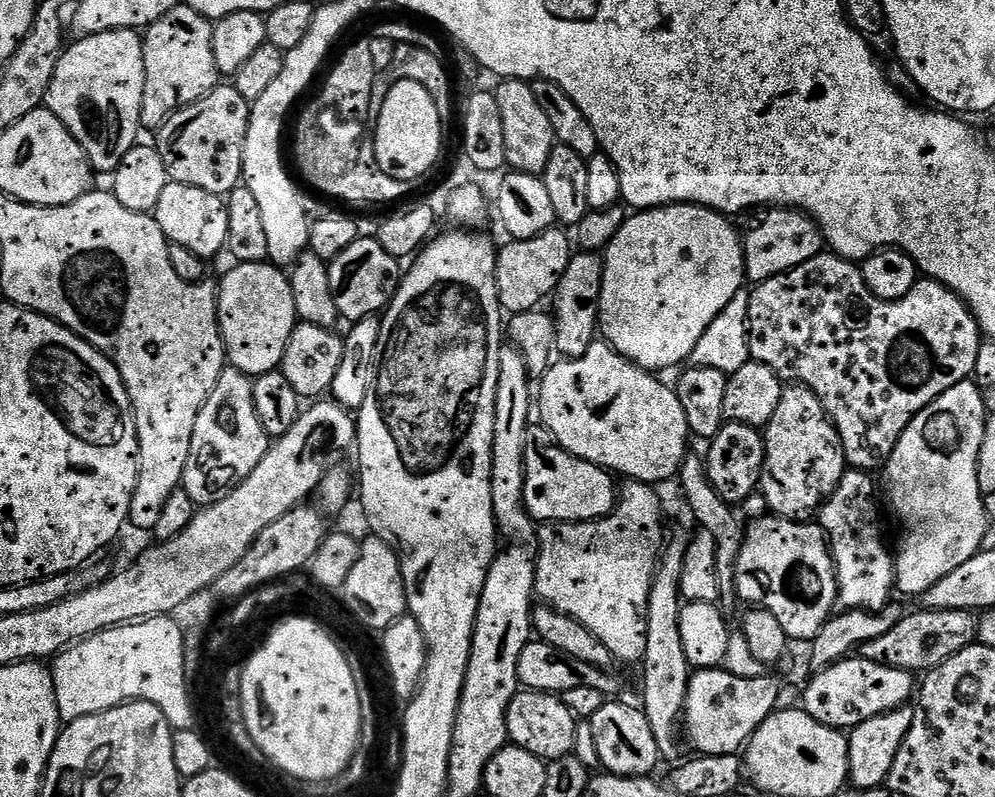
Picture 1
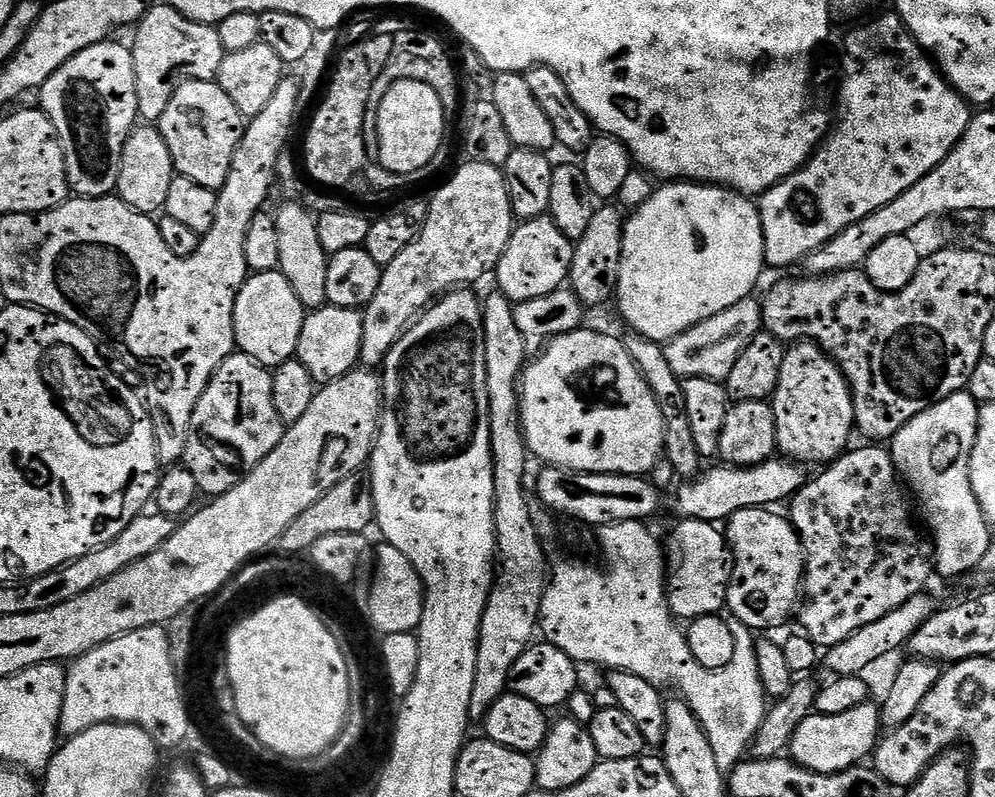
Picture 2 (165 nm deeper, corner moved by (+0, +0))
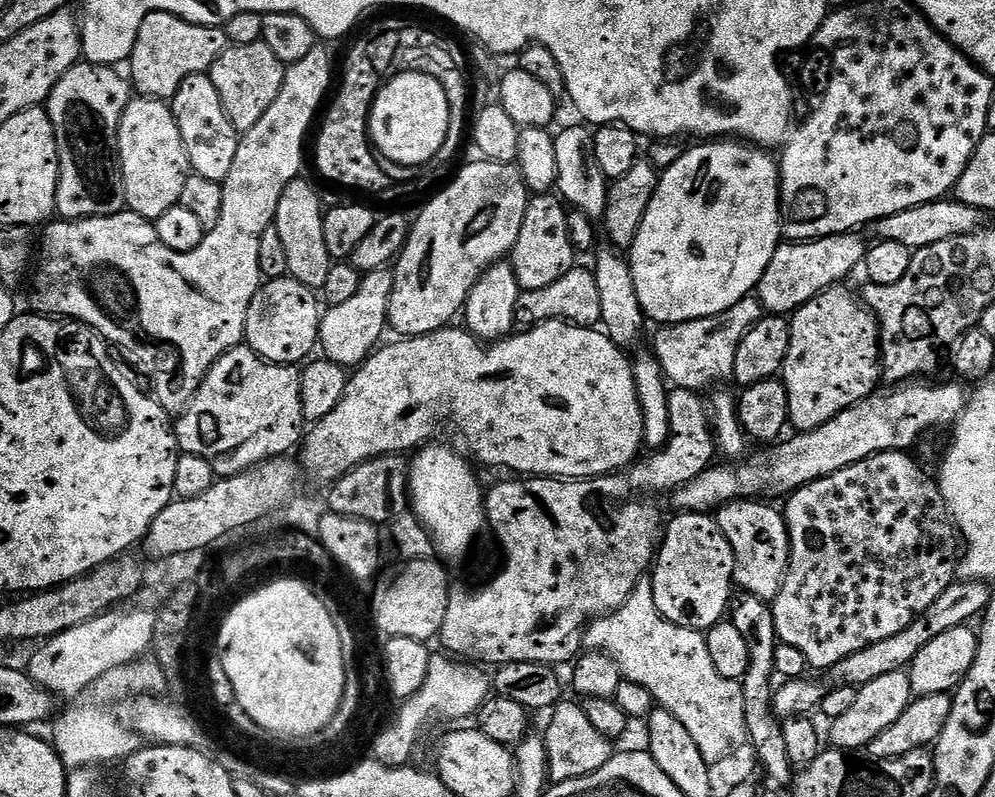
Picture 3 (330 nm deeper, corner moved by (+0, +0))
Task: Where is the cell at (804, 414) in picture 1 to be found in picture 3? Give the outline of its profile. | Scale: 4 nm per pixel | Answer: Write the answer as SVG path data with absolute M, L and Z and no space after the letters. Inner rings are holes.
M833 286L791 313L790 350L782 379L790 398L788 423L797 433L830 422L842 410L867 400L882 380L880 323L848 286Z

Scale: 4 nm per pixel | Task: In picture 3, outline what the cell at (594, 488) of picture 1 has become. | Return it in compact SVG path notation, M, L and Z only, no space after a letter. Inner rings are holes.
M908 382L903 386L889 387L889 392L877 390L867 400L842 410L842 414L830 422L809 432L793 435L789 444L777 443L769 456L745 459L740 469L717 463L698 474L698 478L677 488L671 493L670 500L680 512L712 514L731 500L764 498L767 492L787 497L797 488L826 478L846 466L854 466L854 462L862 462L875 452L908 452L931 428L947 429L955 425L956 419L964 413L969 393L964 392L963 383L955 383Z

